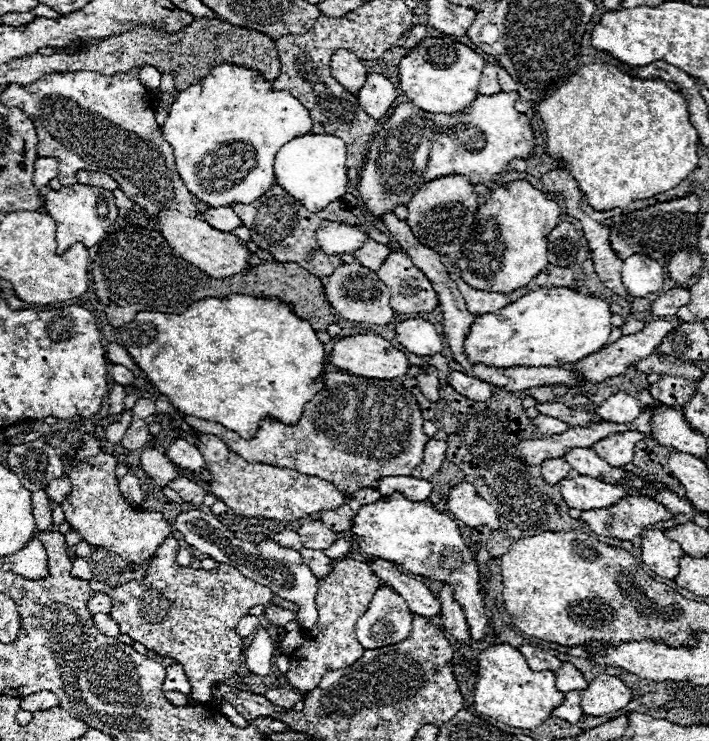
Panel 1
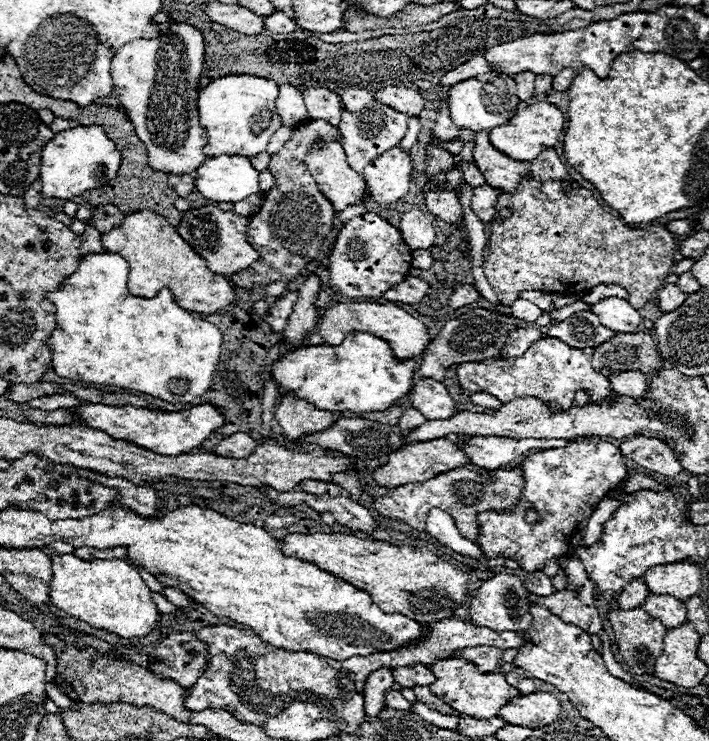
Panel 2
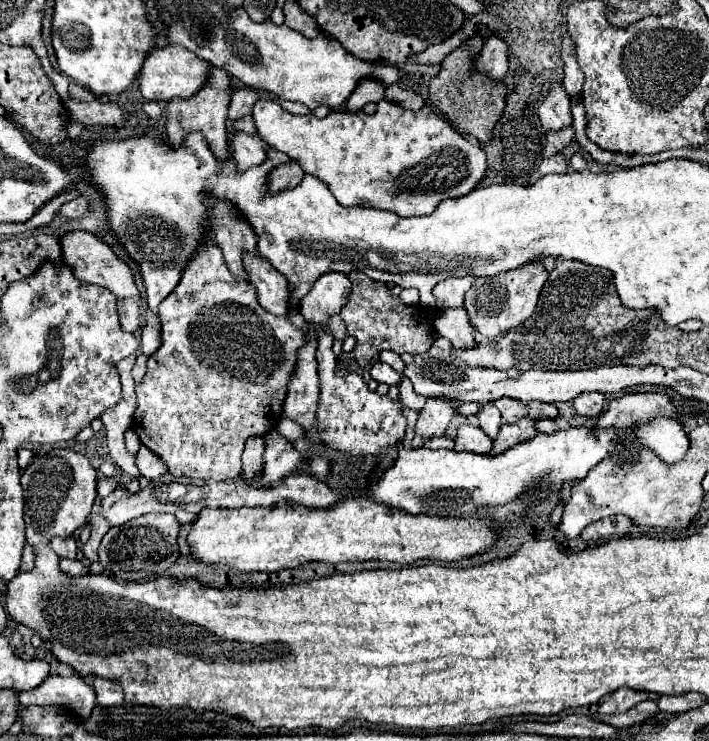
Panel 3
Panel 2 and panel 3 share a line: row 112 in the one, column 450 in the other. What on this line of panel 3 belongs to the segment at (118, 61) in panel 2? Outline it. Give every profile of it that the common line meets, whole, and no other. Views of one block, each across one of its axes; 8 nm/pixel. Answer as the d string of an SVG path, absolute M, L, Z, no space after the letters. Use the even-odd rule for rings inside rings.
M258 100L254 104L254 122L258 128L258 136L264 142L296 160L306 174L320 178L342 206L384 208L400 216L432 214L442 200L460 198L472 192L484 180L488 168L484 150L458 134L444 118L434 114L428 106L414 112L382 100L378 102L378 110L372 116L364 112L350 114L332 110L326 118L316 118L314 114L290 114L272 100Z

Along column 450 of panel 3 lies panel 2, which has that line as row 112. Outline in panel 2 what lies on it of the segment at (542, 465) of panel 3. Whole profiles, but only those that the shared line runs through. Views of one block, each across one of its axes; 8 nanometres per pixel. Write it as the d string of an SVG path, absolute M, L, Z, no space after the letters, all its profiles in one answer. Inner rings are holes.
M498 70L462 80L460 84L454 84L448 90L448 108L450 108L452 122L458 128L468 128L472 132L480 132L480 130L488 132L494 126L506 124L518 112L518 104L520 100L516 96L514 80L508 74L498 72Z

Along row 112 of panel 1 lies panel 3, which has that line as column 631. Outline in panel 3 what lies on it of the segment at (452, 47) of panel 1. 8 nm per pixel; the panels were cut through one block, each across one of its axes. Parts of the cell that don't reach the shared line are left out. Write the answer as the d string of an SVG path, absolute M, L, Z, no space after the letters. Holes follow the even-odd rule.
M654 418L650 424L640 424L626 436L626 442L626 450L640 450L642 446L648 446L668 464L678 462L690 446L682 424L668 418Z

